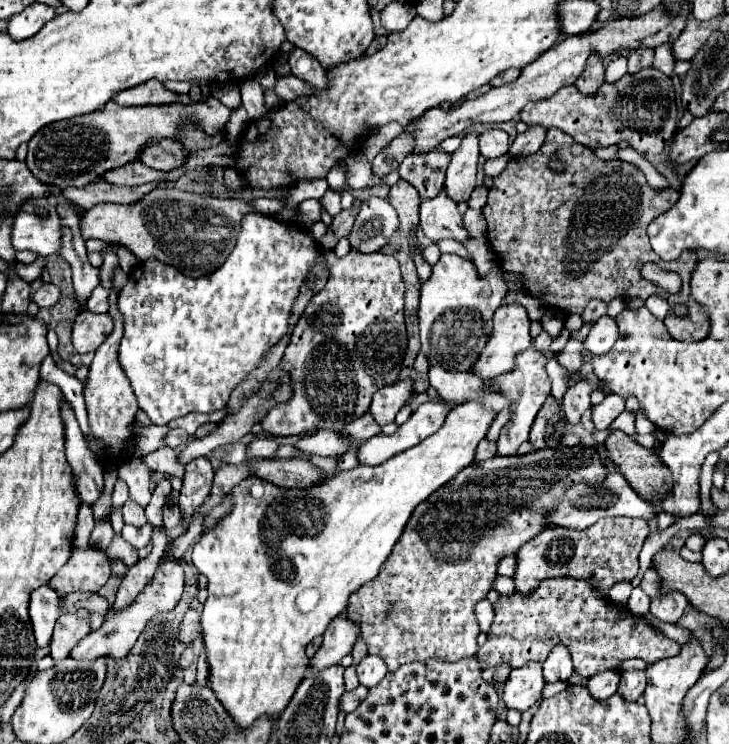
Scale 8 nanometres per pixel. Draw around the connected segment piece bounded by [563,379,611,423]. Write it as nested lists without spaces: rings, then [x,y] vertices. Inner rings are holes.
[[[599,379],[599,383],[587,383],[587,381],[581,381],[577,383],[575,387],[571,387],[565,397],[563,397],[563,411],[565,411],[565,417],[569,423],[577,423],[577,419],[581,419],[581,413],[585,409],[589,409],[589,395],[595,391],[595,389],[601,389],[606,395],[611,394],[611,389],[605,381]]]

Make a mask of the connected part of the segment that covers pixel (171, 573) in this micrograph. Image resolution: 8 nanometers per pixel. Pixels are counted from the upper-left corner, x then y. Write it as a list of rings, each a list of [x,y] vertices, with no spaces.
[[[167,553],[161,559],[161,565],[153,573],[151,581],[145,585],[145,589],[137,595],[137,599],[123,611],[119,613],[107,613],[103,625],[97,631],[91,631],[87,637],[83,637],[69,653],[73,659],[97,659],[97,657],[107,657],[107,659],[125,659],[131,651],[131,647],[137,643],[139,635],[143,633],[145,625],[155,619],[157,613],[167,613],[171,611],[183,593],[183,567],[179,567],[179,559]]]

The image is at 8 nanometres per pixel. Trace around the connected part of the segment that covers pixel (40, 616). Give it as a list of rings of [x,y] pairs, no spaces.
[[[41,585],[29,595],[29,619],[39,647],[45,647],[51,639],[53,627],[59,615],[59,595],[49,587]]]

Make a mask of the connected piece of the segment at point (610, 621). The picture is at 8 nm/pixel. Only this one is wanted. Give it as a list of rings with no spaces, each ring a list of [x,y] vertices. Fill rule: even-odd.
[[[549,577],[547,581],[541,581],[539,587],[529,595],[523,595],[519,591],[513,595],[501,595],[499,601],[493,603],[493,611],[495,611],[495,619],[491,623],[491,629],[487,631],[487,641],[477,651],[477,661],[479,661],[481,669],[497,667],[501,663],[511,665],[511,669],[523,667],[529,661],[543,663],[547,659],[547,655],[551,653],[551,649],[559,643],[569,649],[573,667],[581,677],[593,677],[597,673],[609,671],[609,669],[617,671],[623,661],[633,659],[633,657],[639,657],[651,665],[659,659],[675,657],[681,651],[677,641],[667,639],[645,617],[637,617],[637,615],[629,613],[621,605],[607,599],[607,595],[603,595],[591,583],[573,579],[573,577]]]

